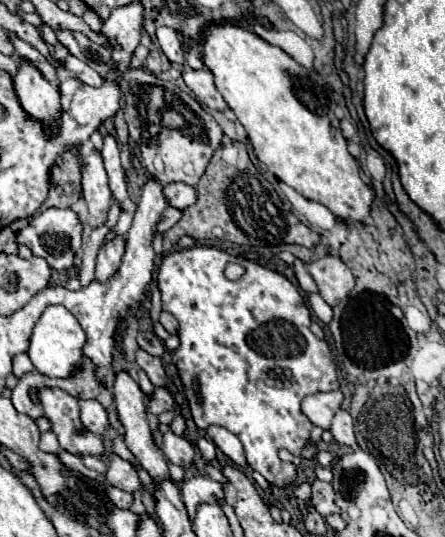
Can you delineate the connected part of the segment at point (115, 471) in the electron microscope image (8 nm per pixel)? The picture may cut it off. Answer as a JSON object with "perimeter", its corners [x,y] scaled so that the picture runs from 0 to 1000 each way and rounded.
{"perimeter":[[[247,849],[243,872],[238,872],[238,894],[279,916],[301,916],[315,909],[306,875],[292,868],[292,860],[283,860],[265,849]]]}

